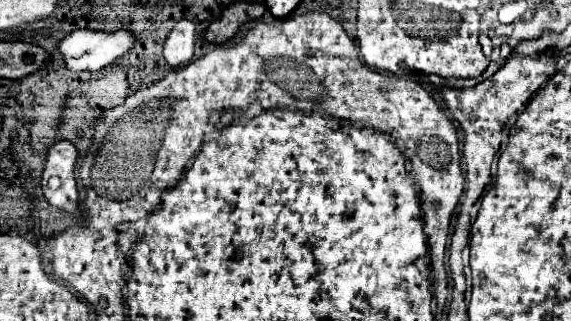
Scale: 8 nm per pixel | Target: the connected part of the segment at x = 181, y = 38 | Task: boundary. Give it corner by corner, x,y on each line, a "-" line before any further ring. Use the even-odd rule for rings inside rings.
180,20
166,38
164,58
170,66
188,64
196,48
196,30
190,20

